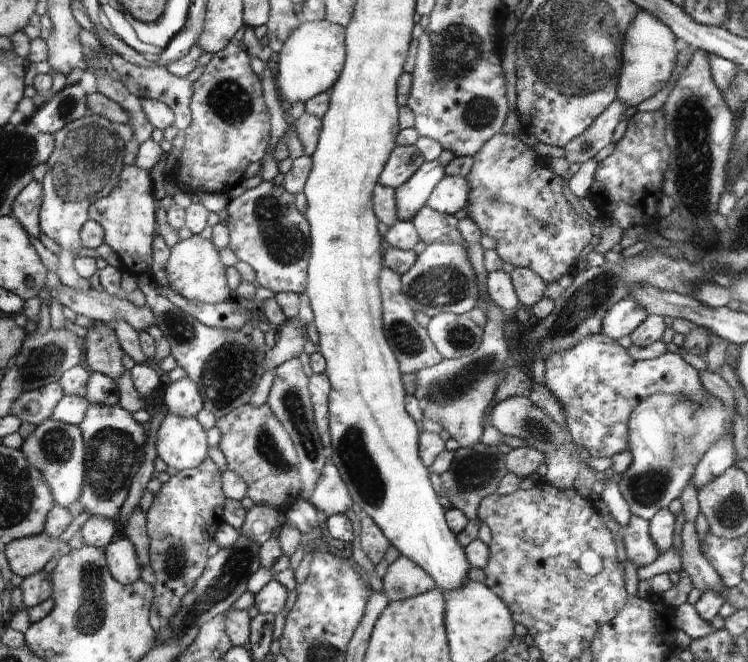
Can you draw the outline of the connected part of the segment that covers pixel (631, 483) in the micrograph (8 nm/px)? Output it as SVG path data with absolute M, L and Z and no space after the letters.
M656 393L641 402L630 415L630 434L627 438L630 442L628 450L632 454L632 464L621 475L622 480L617 483L624 500L630 507L632 516L638 516L650 522L660 510L679 498L686 484L694 478L696 466L700 464L709 448L714 446L724 435L732 433L732 426L731 410L712 396L709 396L708 403L702 405L667 393Z

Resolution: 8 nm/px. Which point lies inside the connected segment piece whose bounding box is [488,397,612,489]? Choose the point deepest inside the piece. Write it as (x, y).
(516, 416)

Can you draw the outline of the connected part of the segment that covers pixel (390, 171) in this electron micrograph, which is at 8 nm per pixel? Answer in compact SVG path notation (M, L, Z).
M397 145L379 176L379 184L392 189L403 186L426 162L414 145Z

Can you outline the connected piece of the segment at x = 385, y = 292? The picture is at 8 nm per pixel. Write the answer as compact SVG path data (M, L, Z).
M385 267L380 276L381 308L383 311L384 337L396 356L404 377L416 374L422 369L439 364L443 358L426 330L414 320L414 312L408 305L400 286L400 274Z

